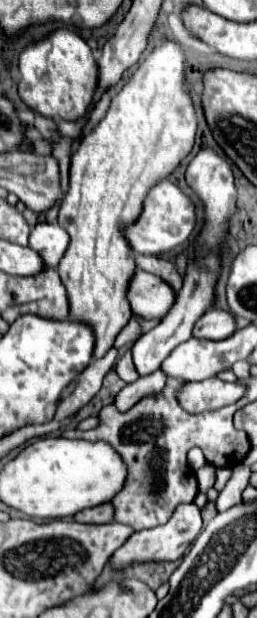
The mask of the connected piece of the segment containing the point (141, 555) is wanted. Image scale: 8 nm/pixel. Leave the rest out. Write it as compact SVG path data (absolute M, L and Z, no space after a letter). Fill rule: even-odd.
M179 504L175 514L171 516L171 520L163 526L157 526L157 528L151 528L151 530L141 530L141 532L135 532L111 558L113 566L115 568L125 568L129 566L131 562L147 562L147 560L179 560L187 548L193 544L193 540L199 536L201 532L201 510L197 504Z

